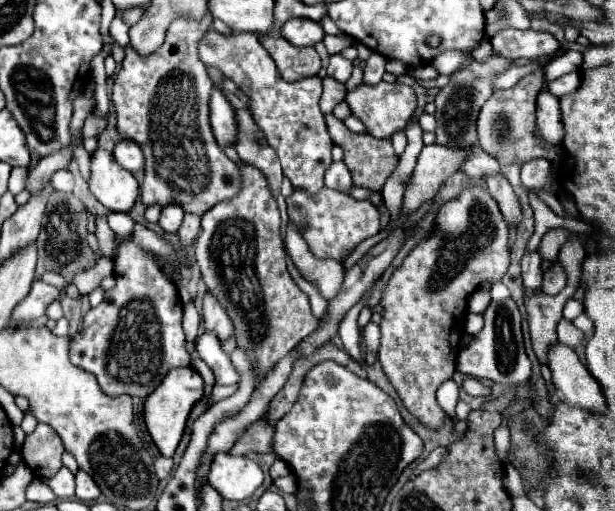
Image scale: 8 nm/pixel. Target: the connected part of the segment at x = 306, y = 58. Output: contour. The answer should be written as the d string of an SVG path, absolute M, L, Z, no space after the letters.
M277 34L259 36L259 42L275 60L279 76L287 82L315 76L321 68L321 58L317 56L315 48L295 48L283 36Z

